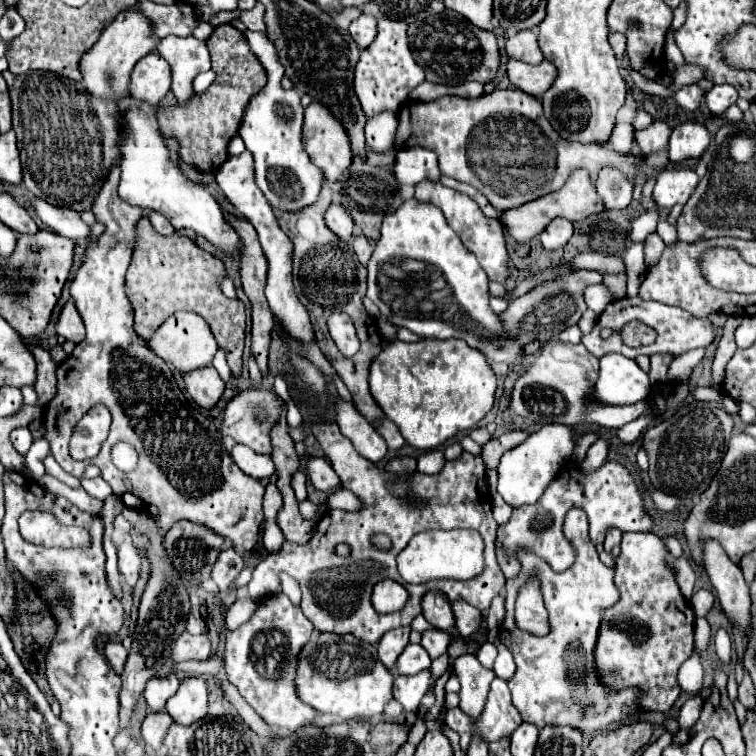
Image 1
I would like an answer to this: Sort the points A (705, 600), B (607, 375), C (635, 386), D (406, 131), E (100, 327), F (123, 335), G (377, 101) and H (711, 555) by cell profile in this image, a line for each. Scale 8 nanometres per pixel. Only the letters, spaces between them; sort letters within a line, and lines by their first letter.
A
B C
D
E F
G
H

